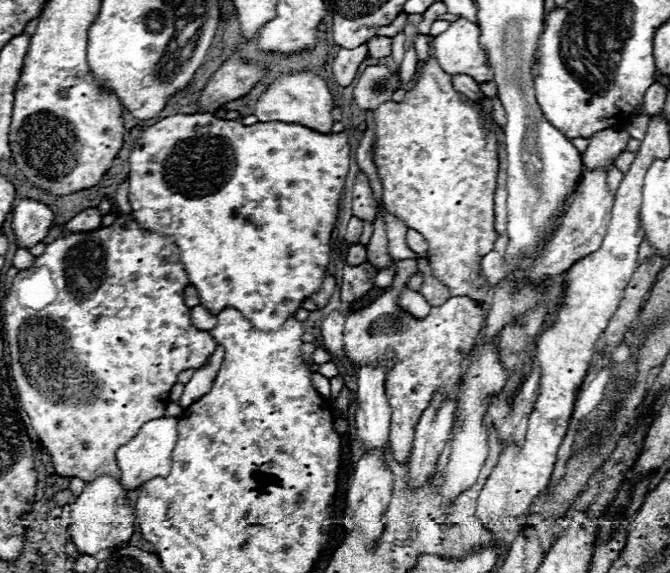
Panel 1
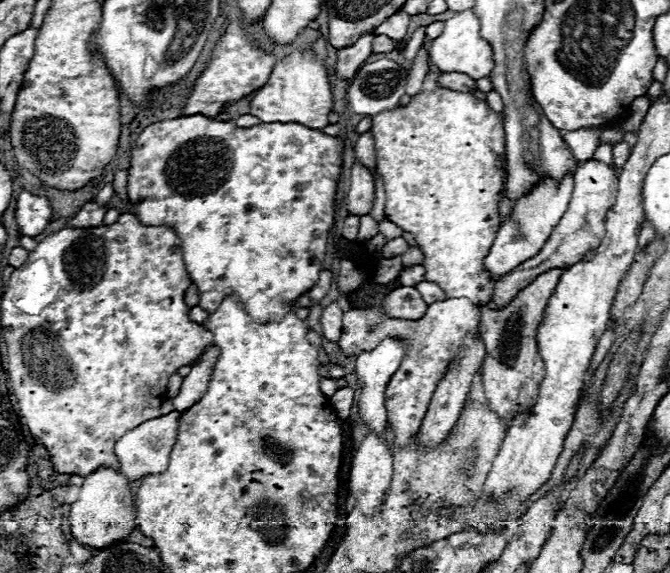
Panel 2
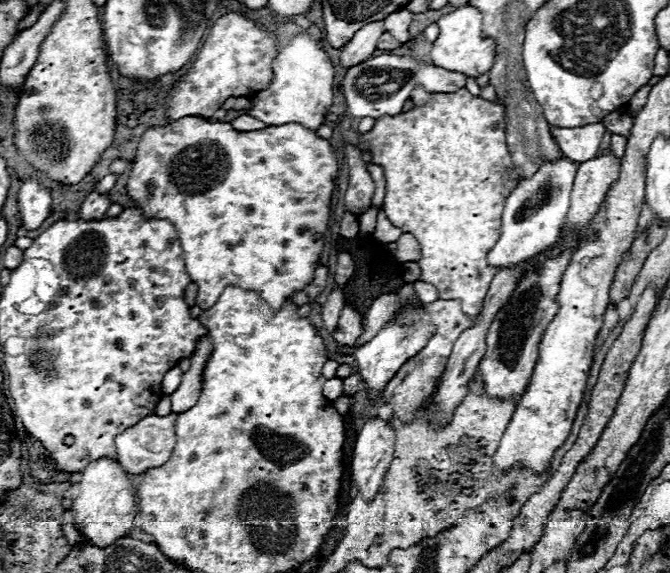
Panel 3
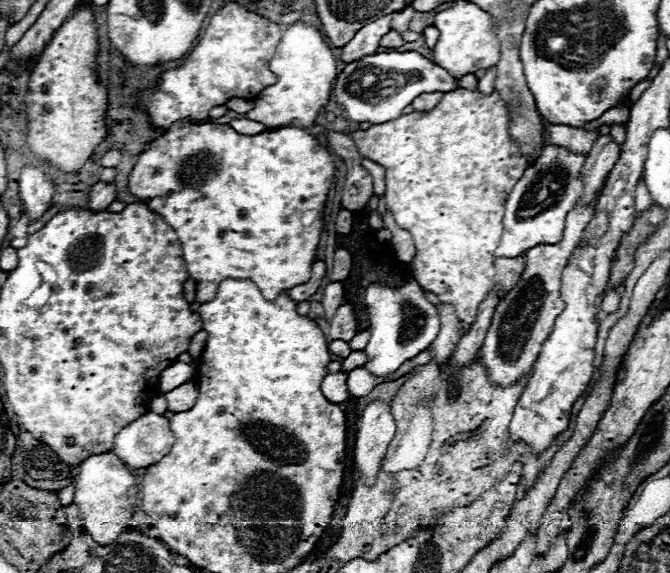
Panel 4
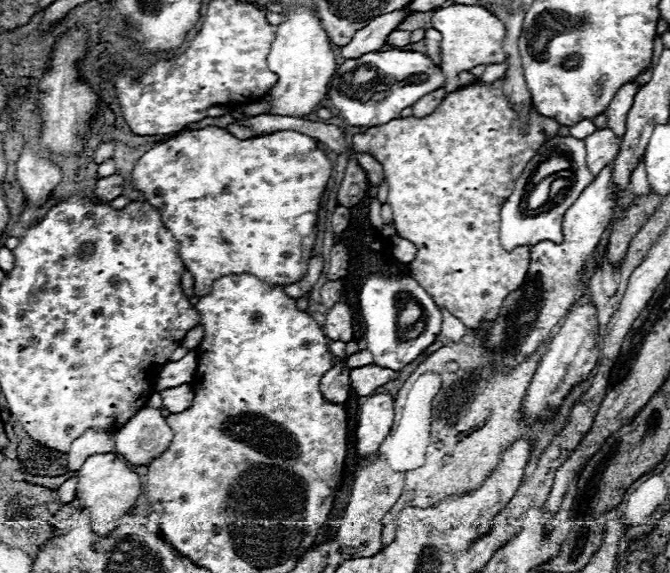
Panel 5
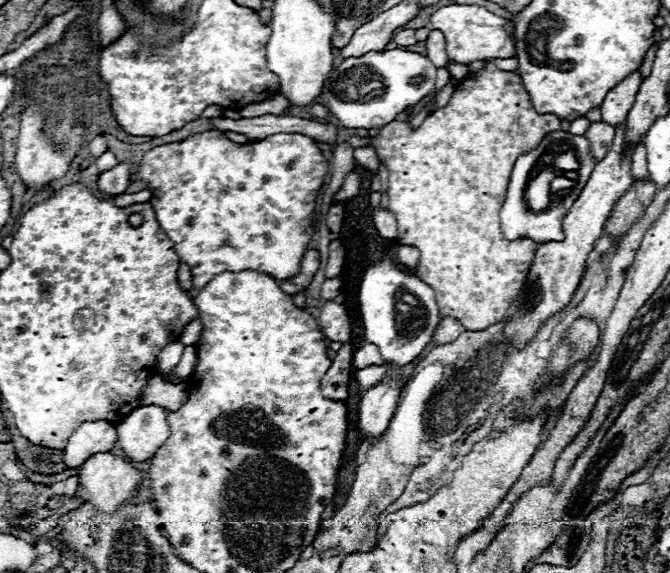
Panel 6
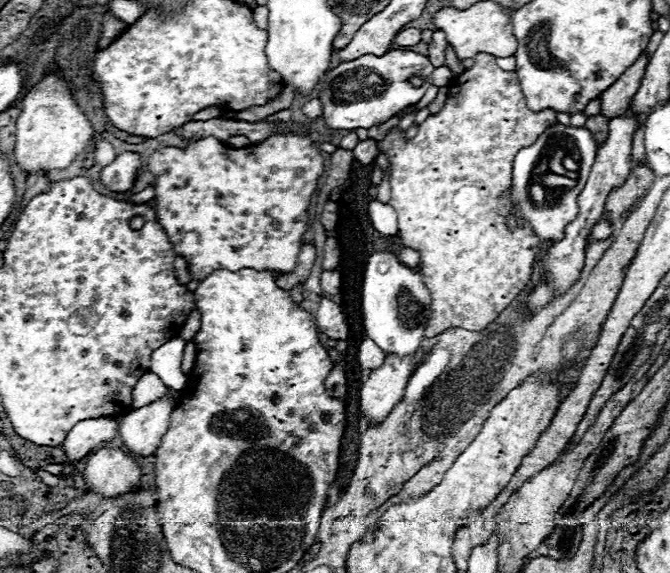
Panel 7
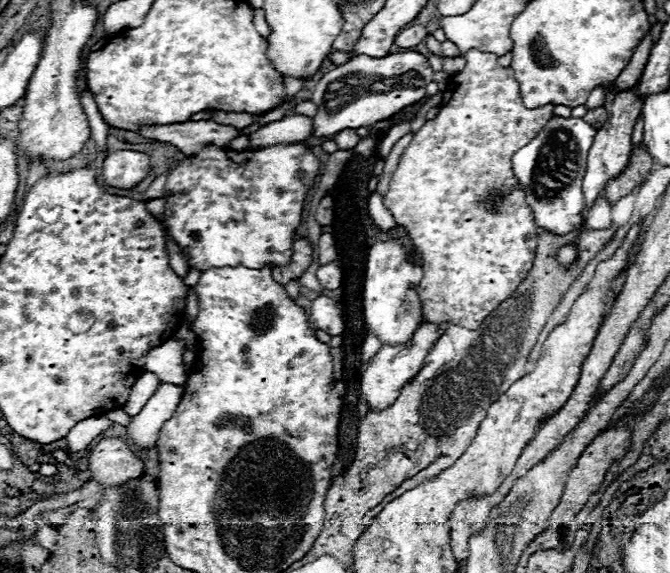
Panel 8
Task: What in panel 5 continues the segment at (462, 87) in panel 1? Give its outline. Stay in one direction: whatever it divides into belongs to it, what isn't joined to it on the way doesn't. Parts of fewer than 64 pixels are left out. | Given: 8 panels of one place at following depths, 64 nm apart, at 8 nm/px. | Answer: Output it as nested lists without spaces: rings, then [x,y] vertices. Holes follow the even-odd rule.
[[[392,48],[386,52],[368,52],[354,60],[344,60],[330,80],[328,100],[342,114],[346,124],[370,128],[398,118],[404,108],[412,106],[424,94],[444,88],[444,84],[444,72],[428,56]]]

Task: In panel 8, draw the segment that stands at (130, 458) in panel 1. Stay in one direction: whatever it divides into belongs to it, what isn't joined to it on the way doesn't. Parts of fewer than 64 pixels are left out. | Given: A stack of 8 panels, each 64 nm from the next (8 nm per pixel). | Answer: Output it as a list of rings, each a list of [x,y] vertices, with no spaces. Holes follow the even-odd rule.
[[[160,382],[158,392],[136,416],[130,418],[130,424],[126,424],[126,436],[130,444],[138,446],[140,450],[154,448],[164,422],[172,418],[183,392],[183,387]]]

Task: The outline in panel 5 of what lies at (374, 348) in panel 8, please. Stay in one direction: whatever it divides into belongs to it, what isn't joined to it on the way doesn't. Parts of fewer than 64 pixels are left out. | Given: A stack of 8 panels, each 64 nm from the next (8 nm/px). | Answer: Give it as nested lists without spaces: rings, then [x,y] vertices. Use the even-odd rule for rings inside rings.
[[[362,350],[362,352],[356,352],[352,354],[348,360],[346,360],[346,366],[348,368],[362,368],[362,366],[368,366],[372,364],[372,354],[368,350]]]

